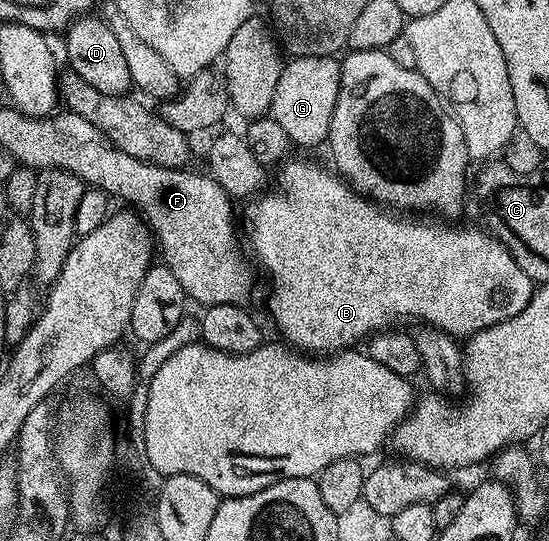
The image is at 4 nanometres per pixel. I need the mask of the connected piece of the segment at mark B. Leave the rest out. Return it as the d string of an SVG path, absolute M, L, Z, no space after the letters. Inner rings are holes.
M287 160L278 167L279 179L266 192L252 197L246 203L247 211L242 211L241 226L247 229L245 242L251 245L251 254L263 265L265 273L271 277L271 295L267 298L267 310L275 321L277 329L283 333L282 341L290 344L300 352L306 352L311 356L327 356L332 352L338 352L354 347L355 342L366 339L372 334L388 329L394 318L412 318L415 324L426 324L434 329L443 330L456 340L466 340L478 330L489 328L498 322L509 320L521 312L529 304L533 293L533 283L521 268L517 268L517 260L513 260L511 253L499 243L499 239L482 229L474 230L471 226L455 227L443 220L428 220L423 216L400 216L390 209L384 208L378 202L372 202L370 198L358 194L348 182L344 182L338 173L326 170L315 162L291 162Z

